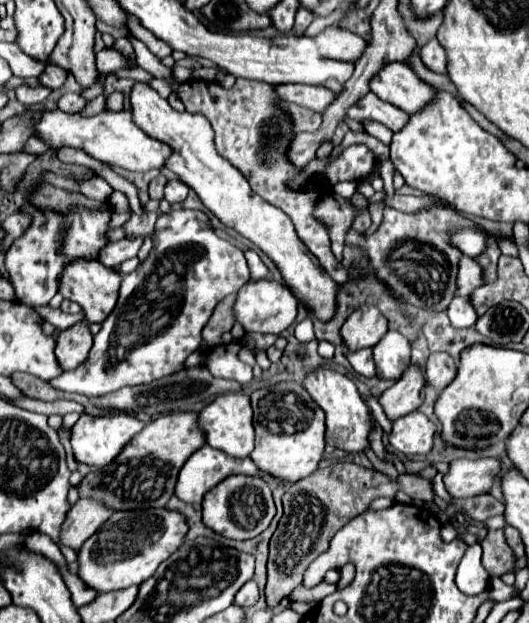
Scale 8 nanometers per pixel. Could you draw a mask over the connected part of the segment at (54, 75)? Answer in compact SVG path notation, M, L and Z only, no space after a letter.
M49 63L47 69L41 73L39 81L41 81L41 85L45 85L49 89L59 89L67 81L67 71L63 67L59 67L59 65Z

